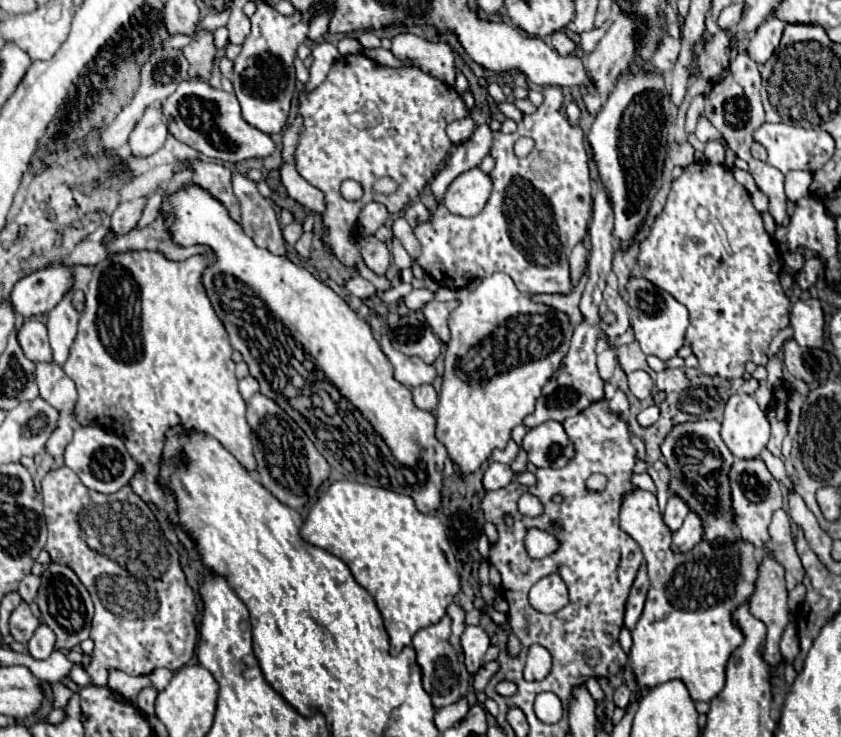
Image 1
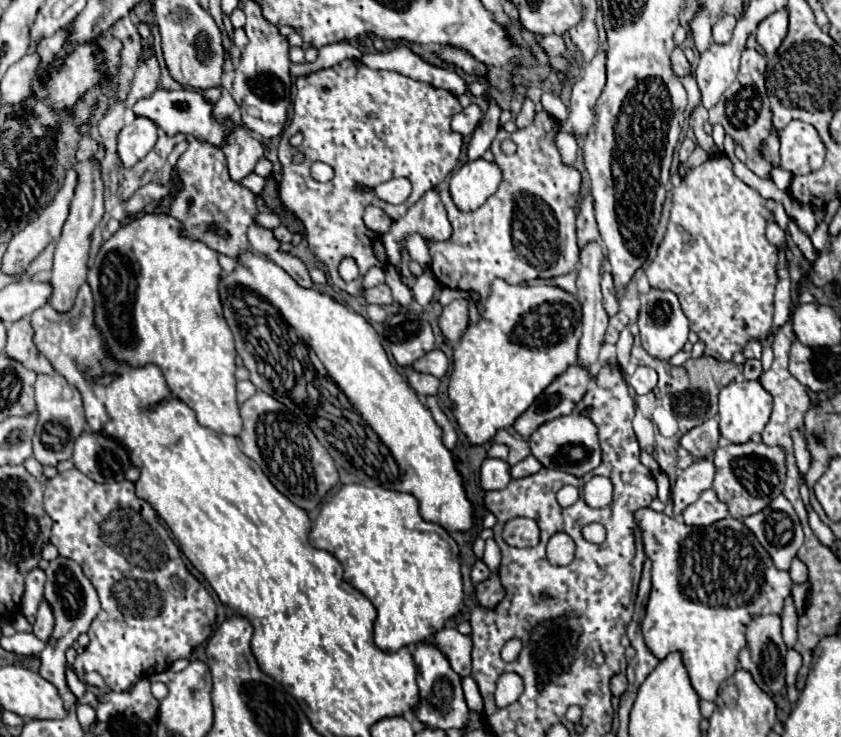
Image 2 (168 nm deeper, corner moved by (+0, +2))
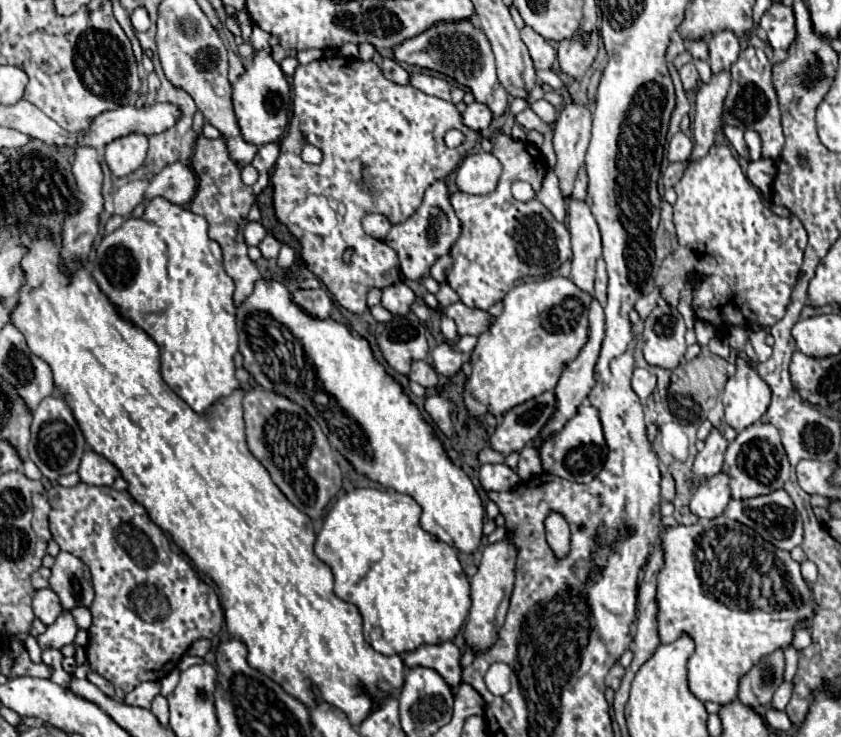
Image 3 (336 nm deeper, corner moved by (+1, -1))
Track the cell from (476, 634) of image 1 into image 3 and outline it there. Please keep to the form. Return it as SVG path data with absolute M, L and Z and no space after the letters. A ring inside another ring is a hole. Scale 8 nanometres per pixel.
M438 643L438 645L422 645L412 653L404 655L406 667L430 667L446 679L448 685L460 683L460 651L454 643Z

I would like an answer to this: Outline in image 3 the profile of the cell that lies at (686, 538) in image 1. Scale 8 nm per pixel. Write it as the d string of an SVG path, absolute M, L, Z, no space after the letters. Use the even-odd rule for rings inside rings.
M726 471L706 477L692 495L692 501L690 501L692 513L696 513L702 519L714 519L722 515L722 511L730 501L728 481L730 481L730 475L726 475Z

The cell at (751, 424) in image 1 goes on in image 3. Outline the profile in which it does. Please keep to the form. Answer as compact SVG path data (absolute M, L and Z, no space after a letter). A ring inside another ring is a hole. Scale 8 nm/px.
M736 357L736 373L732 377L728 377L726 387L722 391L722 405L724 405L724 423L734 427L736 431L742 431L744 427L756 423L768 409L770 403L770 387L768 383L756 373L756 369L752 367L752 363L744 357Z

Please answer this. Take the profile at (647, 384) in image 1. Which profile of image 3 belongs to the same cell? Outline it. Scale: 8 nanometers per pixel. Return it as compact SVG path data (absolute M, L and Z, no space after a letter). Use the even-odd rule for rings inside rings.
M634 369L634 375L632 375L632 389L636 391L636 395L640 399L646 399L652 395L656 387L656 377L648 371L648 369Z

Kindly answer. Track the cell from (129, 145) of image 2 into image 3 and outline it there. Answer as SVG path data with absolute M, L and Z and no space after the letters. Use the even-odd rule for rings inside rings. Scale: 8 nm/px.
M132 133L108 143L104 149L104 161L114 177L126 177L144 163L146 149L148 149L146 135Z

